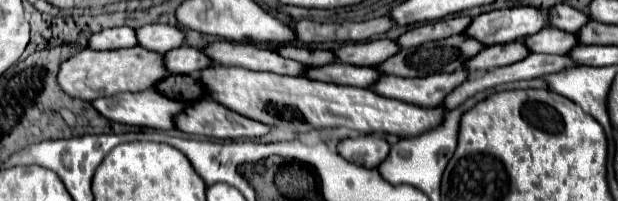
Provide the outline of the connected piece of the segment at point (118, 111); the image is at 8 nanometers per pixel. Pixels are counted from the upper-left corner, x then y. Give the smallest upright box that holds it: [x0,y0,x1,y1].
[92,89,184,129]

